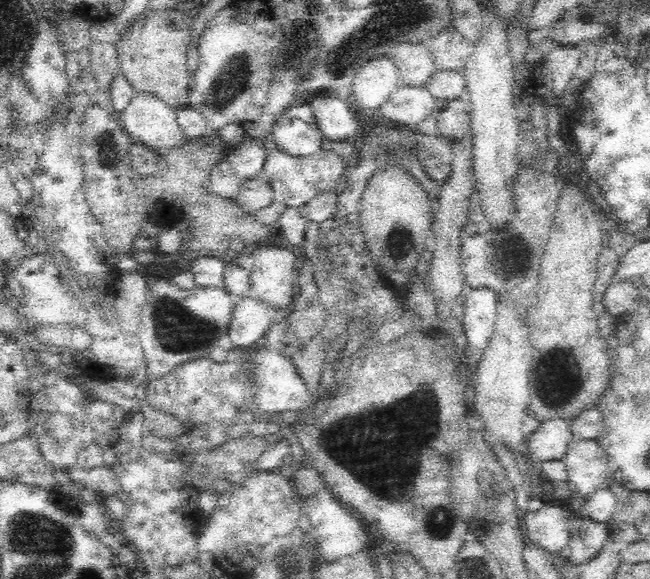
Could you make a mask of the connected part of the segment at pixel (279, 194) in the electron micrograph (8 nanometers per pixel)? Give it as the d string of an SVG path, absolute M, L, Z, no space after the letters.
M274 146L274 148L268 148L268 156L266 156L262 174L266 176L268 184L274 190L274 202L300 208L310 198L314 198L318 192L334 190L334 186L338 184L338 180L342 176L342 170L344 170L344 162L332 150L320 148L318 152L314 152L310 156L290 156L284 150Z

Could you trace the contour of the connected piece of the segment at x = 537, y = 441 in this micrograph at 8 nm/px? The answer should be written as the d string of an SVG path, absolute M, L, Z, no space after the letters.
M546 420L530 436L528 454L532 460L562 460L570 440L572 432L566 420Z

